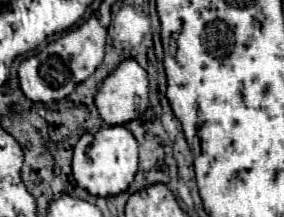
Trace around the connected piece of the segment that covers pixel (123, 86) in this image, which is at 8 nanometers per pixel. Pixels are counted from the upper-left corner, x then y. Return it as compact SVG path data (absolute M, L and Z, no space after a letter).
M123 60L117 72L105 78L95 104L107 126L125 126L139 118L149 106L147 72L135 60Z

